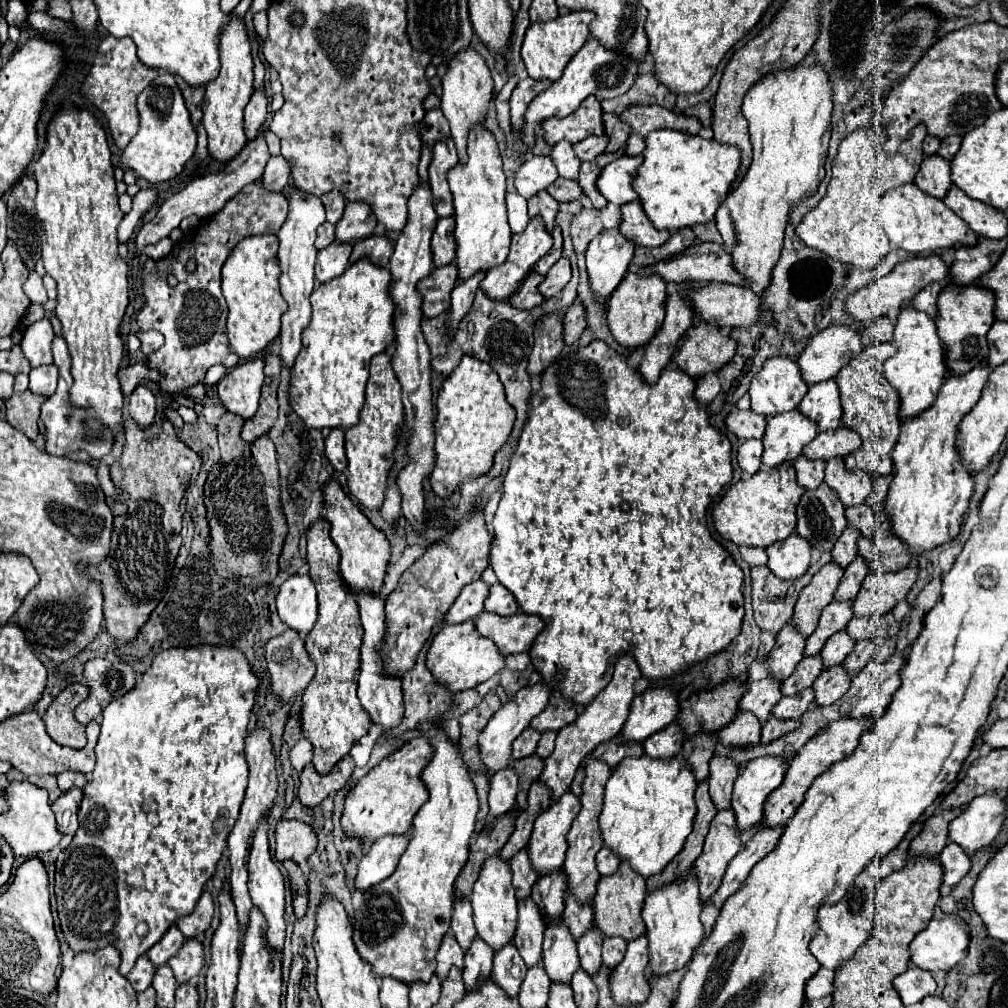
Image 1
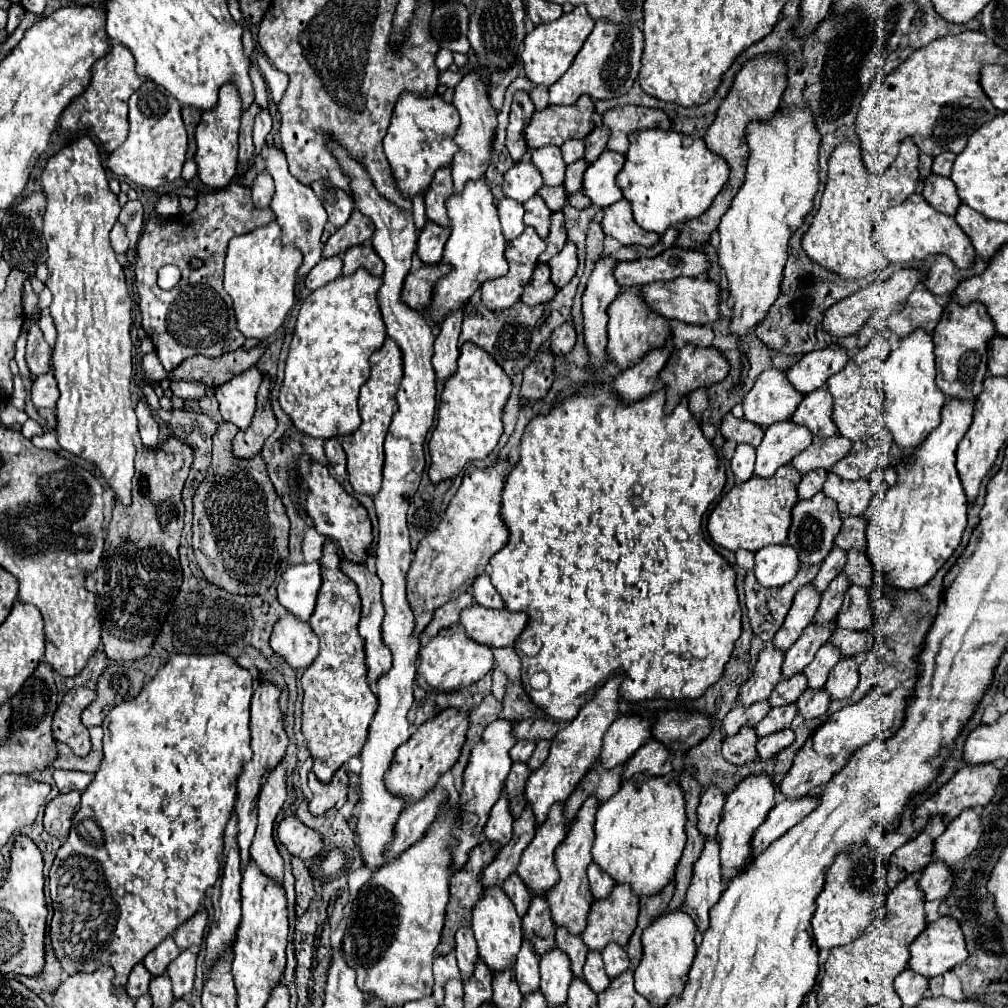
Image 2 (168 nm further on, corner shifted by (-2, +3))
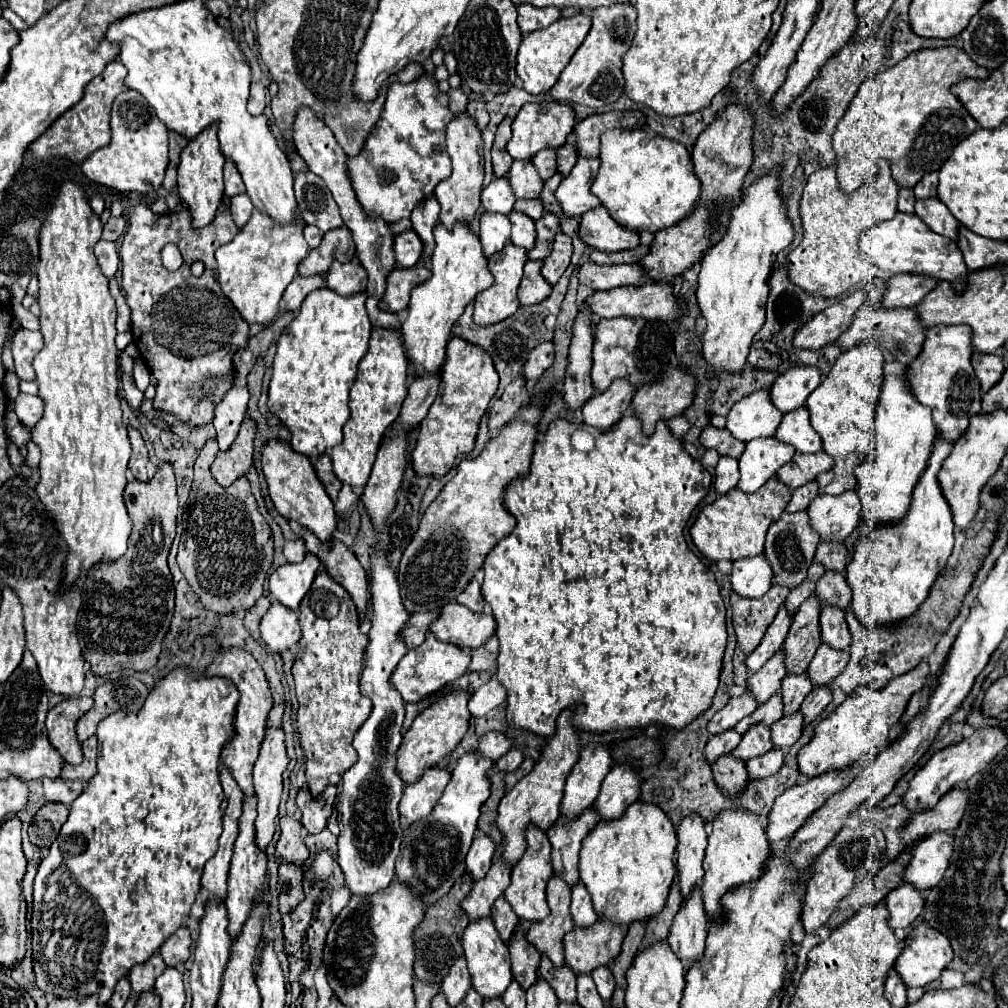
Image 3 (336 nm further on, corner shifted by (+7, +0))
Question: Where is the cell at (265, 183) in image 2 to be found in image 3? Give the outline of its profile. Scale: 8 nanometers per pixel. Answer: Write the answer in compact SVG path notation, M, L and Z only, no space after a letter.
M239 193L239 195L231 197L231 213L233 213L235 223L237 223L239 227L243 227L243 225L249 221L253 209L255 209L255 205L253 205L253 201L247 197L247 193Z

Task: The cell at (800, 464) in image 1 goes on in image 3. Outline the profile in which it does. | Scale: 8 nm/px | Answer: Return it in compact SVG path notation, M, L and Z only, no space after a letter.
M809 481L805 485L801 485L799 489L793 489L793 497L787 505L787 511L795 513L795 511L803 511L809 507L811 499L815 499L819 493L819 483L817 481Z

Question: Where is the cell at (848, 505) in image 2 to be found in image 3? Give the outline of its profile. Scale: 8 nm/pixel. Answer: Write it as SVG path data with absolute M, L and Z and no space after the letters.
M855 489L841 495L817 495L809 509L813 529L823 541L843 541L855 529L861 513L859 493Z

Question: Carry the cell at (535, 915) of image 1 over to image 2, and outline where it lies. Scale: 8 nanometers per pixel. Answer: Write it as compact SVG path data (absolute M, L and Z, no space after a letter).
M524 940L518 960L516 960L516 966L514 966L516 982L518 982L522 994L530 994L530 992L538 990L538 984L540 984L538 962L540 962L540 956L536 956L532 944L528 940Z

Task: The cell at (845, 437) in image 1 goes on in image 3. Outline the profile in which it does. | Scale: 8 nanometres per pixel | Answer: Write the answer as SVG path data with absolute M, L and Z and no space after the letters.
M825 451L811 453L811 455L795 453L793 459L777 471L777 477L783 483L787 483L791 489L795 489L795 487L801 487L801 485L809 483L819 473L823 473L831 467L833 467L833 457L827 455Z

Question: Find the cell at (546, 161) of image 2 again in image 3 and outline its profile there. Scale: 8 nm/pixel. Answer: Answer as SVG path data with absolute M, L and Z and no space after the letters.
M531 159L525 161L513 161L511 171L507 173L517 199L535 199L543 191L545 181L539 177L535 165Z

